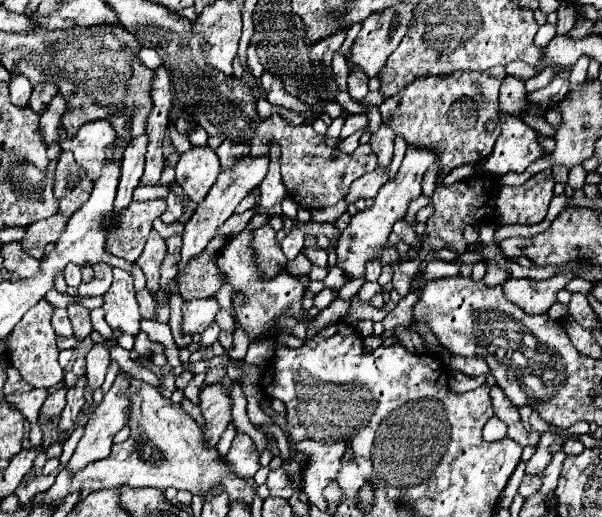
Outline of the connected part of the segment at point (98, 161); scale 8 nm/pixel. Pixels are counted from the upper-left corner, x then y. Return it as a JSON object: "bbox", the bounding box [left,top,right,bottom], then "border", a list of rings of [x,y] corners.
{"bbox":[59,119,115,181],"border":[[[99,119],[87,123],[79,129],[75,139],[68,139],[63,126],[59,130],[62,150],[73,151],[75,161],[87,171],[87,175],[95,181],[101,175],[101,167],[105,165],[105,149],[115,139],[115,129],[107,119]]]}

